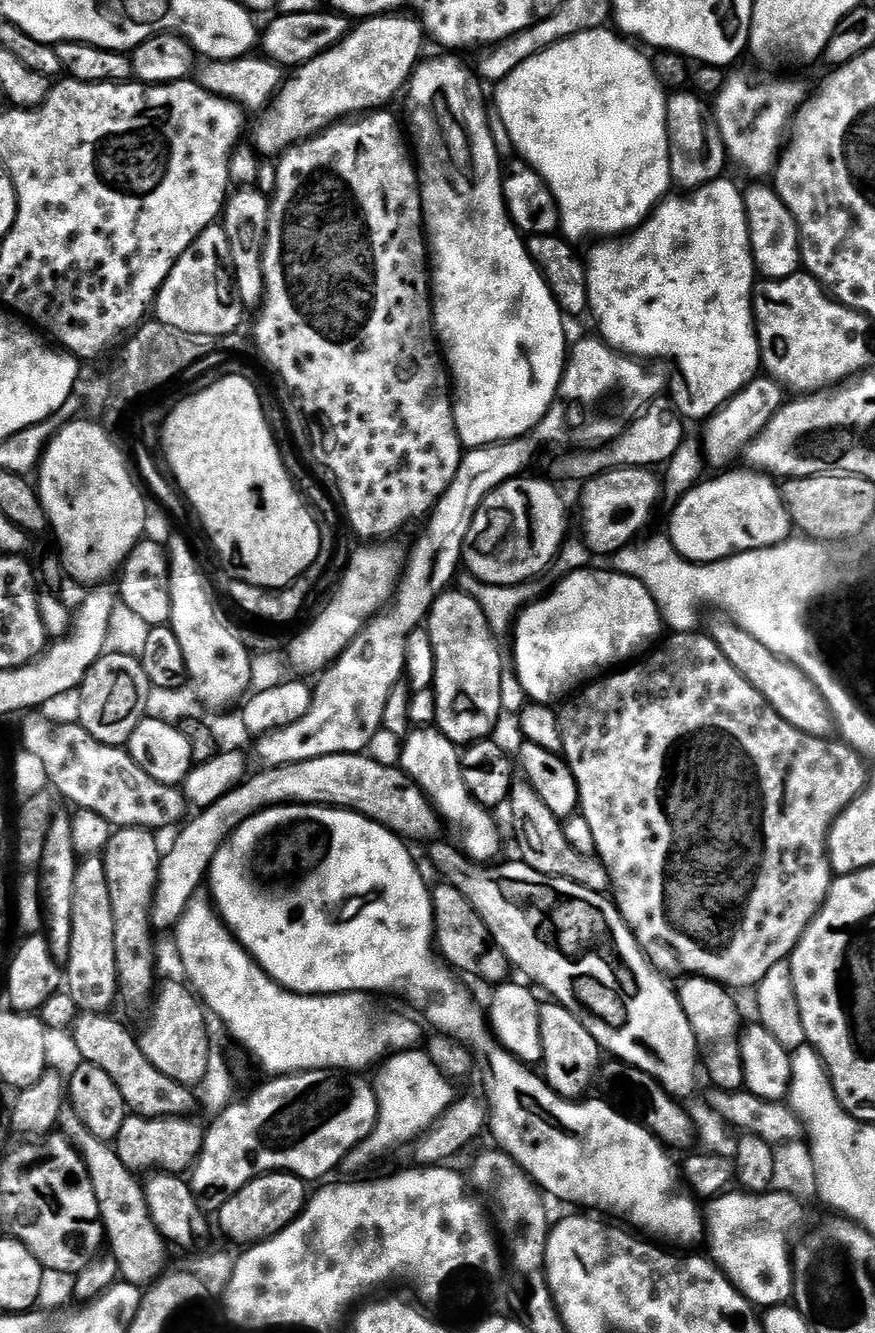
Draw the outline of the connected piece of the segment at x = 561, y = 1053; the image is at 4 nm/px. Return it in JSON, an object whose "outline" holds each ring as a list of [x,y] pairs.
{"outline":[[[552,1000],[541,1001],[536,1008],[541,1042],[540,1068],[547,1084],[562,1097],[579,1099],[591,1082],[602,1057],[602,1049],[589,1031],[568,1010]]]}

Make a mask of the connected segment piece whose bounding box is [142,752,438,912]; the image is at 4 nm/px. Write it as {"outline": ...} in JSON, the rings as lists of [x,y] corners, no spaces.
{"outline":[[[330,754],[277,768],[265,767],[260,771],[264,772],[256,772],[253,776],[251,773],[218,802],[199,809],[196,816],[183,826],[170,848],[163,851],[156,870],[151,873],[143,898],[144,908],[149,912],[185,910],[195,897],[196,888],[200,882],[203,883],[212,856],[225,837],[241,820],[247,820],[264,808],[275,808],[277,804],[319,804],[321,808],[347,808],[405,837],[426,835],[428,824],[437,823],[438,820],[428,797],[419,788],[410,786],[408,777],[399,767],[379,764],[371,760],[368,754]]]}

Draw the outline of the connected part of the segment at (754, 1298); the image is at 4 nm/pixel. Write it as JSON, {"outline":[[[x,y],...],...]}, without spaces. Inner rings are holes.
{"outline":[[[729,1190],[723,1196],[715,1196],[713,1200],[707,1201],[706,1245],[708,1244],[709,1248],[707,1251],[716,1267],[723,1270],[725,1278],[757,1309],[767,1310],[784,1306],[792,1300],[794,1241],[801,1235],[804,1208],[806,1208],[805,1201],[775,1190],[766,1192]]]}

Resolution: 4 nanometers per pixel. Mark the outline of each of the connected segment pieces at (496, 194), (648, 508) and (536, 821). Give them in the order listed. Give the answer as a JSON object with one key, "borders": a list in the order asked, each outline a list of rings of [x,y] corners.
{"borders":[[[[440,55],[444,56],[417,64],[406,85],[407,131],[420,178],[424,227],[430,249],[432,323],[450,373],[452,409],[460,443],[469,450],[524,436],[549,415],[551,408],[553,411],[560,379],[564,377],[570,339],[564,333],[566,317],[545,282],[544,273],[530,258],[525,237],[508,217],[500,172],[502,156],[494,146],[485,109],[480,109],[472,93],[472,76],[454,57],[457,55]]],[[[614,468],[610,472],[601,472],[587,481],[584,488],[584,533],[582,539],[589,550],[597,557],[611,557],[612,553],[628,547],[641,535],[640,531],[648,524],[656,503],[662,497],[662,484],[655,471],[646,468]]],[[[527,782],[513,783],[506,799],[507,806],[512,844],[520,855],[517,856],[519,863],[538,870],[538,874],[550,874],[554,878],[566,878],[566,882],[578,882],[578,886],[586,886],[586,890],[607,893],[611,889],[612,879],[600,857],[595,854],[587,856],[568,841],[560,825],[561,817],[552,812],[531,785]]]]}

